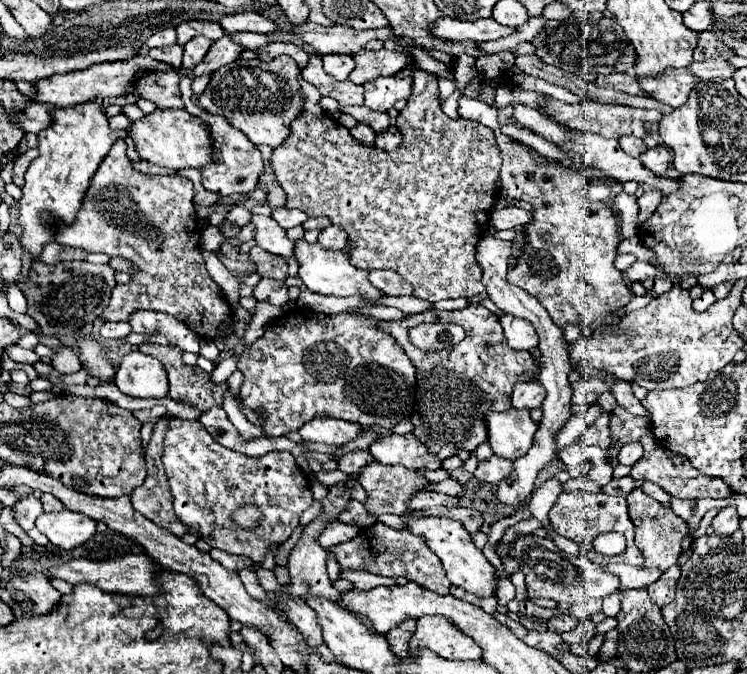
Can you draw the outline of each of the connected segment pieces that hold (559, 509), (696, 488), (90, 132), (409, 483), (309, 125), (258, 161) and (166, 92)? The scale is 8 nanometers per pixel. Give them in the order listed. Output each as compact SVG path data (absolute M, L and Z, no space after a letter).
M562 492L556 500L556 504L550 510L550 524L554 528L556 534L574 540L576 544L580 544L582 554L590 554L592 548L592 540L598 534L604 534L606 530L616 530L622 532L628 540L628 548L624 554L620 556L608 556L606 560L610 562L624 562L624 564L634 564L638 568L642 568L644 558L640 554L640 550L634 546L634 524L628 516L628 508L626 508L626 498L616 498L616 496L608 496L604 492L600 494L588 494L588 492Z
M656 446L650 452L644 452L644 456L632 466L630 476L636 478L636 480L650 480L650 482L658 484L662 490L666 490L668 494L672 494L674 498L680 498L680 500L694 500L694 498L719 499L726 498L731 494L731 490L724 484L724 480L700 474L686 458L676 456L676 454L672 454L672 452L668 452L660 446Z
M84 102L68 108L54 108L50 112L52 124L38 132L40 156L26 170L26 184L22 188L24 196L20 204L20 226L22 226L22 248L30 256L40 256L44 244L54 240L54 230L50 230L40 214L50 212L56 220L70 224L82 206L82 198L90 186L90 178L98 170L100 162L112 148L114 140L126 138L126 130L112 130L108 124L106 108L98 102Z
M378 462L366 464L358 478L362 488L368 492L364 508L374 516L384 512L402 516L408 512L408 500L430 486L430 482L414 470L404 466L384 466Z
M406 70L406 72L408 72L406 76L412 76L414 86L412 86L412 94L408 98L406 108L398 114L396 126L398 126L404 142L396 150L386 152L386 150L380 150L376 146L366 148L366 146L358 144L344 126L340 126L336 120L326 116L326 112L322 112L322 108L318 106L320 92L312 84L308 84L308 82L304 82L300 78L302 92L306 94L304 112L302 112L302 116L298 116L292 122L292 132L290 132L288 140L282 146L274 148L272 166L274 166L274 172L278 176L280 186L284 188L286 196L288 196L286 208L298 208L298 210L306 212L308 216L328 216L332 220L332 224L338 224L338 226L342 226L348 232L348 236L350 236L350 260L352 260L352 264L356 264L356 268L362 268L362 270L376 270L376 268L380 268L380 270L382 268L384 270L394 270L396 274L400 274L404 280L408 280L414 286L414 296L420 298L420 300L438 302L438 300L444 300L444 298L472 298L472 296L484 292L484 284L480 280L482 278L482 268L476 262L474 254L476 254L478 240L482 238L482 234L488 228L494 200L500 194L498 186L496 186L496 180L498 180L498 172L502 168L502 156L500 156L500 150L496 148L496 140L494 140L492 128L486 128L486 126L482 126L480 122L474 122L474 120L464 120L464 118L452 120L452 118L448 118L442 112L440 102L438 102L438 94L436 94L436 88L438 88L438 76L436 74L422 72L422 70Z
M188 94L186 100L186 110L190 114L194 114L196 118L204 120L204 124L210 130L210 140L212 140L212 164L206 164L204 168L200 168L202 172L202 186L210 192L216 192L220 198L230 196L230 194L240 194L240 192L252 192L258 184L258 178L264 170L262 164L262 156L258 152L258 148L236 128L232 128L232 124L228 124L228 120L224 120L224 116L212 116L208 112L204 112L198 104L194 104L192 94Z
M172 70L148 72L138 80L136 90L138 96L152 100L158 108L184 108L178 84L180 84L180 76Z

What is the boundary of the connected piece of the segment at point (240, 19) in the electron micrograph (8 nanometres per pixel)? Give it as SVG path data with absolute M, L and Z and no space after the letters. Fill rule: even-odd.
M244 11L228 14L220 20L220 26L226 34L235 32L256 32L256 34L268 34L274 36L278 30L276 24L272 24L268 18L260 16L256 11Z

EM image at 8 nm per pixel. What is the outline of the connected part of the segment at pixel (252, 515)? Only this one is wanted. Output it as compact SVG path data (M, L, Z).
M252 504L252 506L242 506L240 510L236 510L234 512L234 522L240 526L240 528L244 528L244 530L256 530L258 528L258 524L262 522L262 512Z

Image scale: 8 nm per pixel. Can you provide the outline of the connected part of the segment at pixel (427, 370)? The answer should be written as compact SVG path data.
M468 304L464 310L458 310L458 312L442 312L442 314L438 314L435 310L428 310L422 313L422 323L433 323L433 322L454 322L454 324L460 324L462 328L464 328L464 332L466 332L466 338L460 342L460 344L456 344L454 348L448 348L448 350L440 350L440 352L434 352L434 356L428 356L428 352L422 352L420 348L416 348L410 340L408 340L408 330L410 328L414 328L414 316L408 316L408 318L404 318L404 320L400 320L400 322L394 322L394 320L390 320L390 322L382 322L380 324L380 328L384 330L384 332L388 332L388 334L392 334L396 340L398 340L398 344L406 350L406 354L410 356L410 360L412 360L412 364L416 366L416 380L418 380L418 404L416 404L416 412L414 412L414 416L410 418L412 420L412 424L414 424L414 434L416 434L416 438L418 440L422 440L426 446L428 446L428 450L432 452L432 454L436 454L440 460L444 460L444 458L448 458L448 456L454 456L458 450L468 450L468 452L472 452L472 450L476 450L476 446L478 444L482 444L486 438L488 438L488 430L486 430L486 422L484 422L484 414L488 412L488 410L508 410L510 408L510 396L512 396L512 388L514 388L514 384L516 382L520 382L520 380L528 380L528 378L532 378L532 374L536 374L536 366L534 366L534 362L532 362L532 356L528 354L528 352L524 352L524 350L512 350L512 348L508 348L508 344L506 344L506 340L504 340L504 334L502 334L502 328L500 328L500 322L498 322L498 316L496 314L492 314L492 312L488 312L482 304Z

